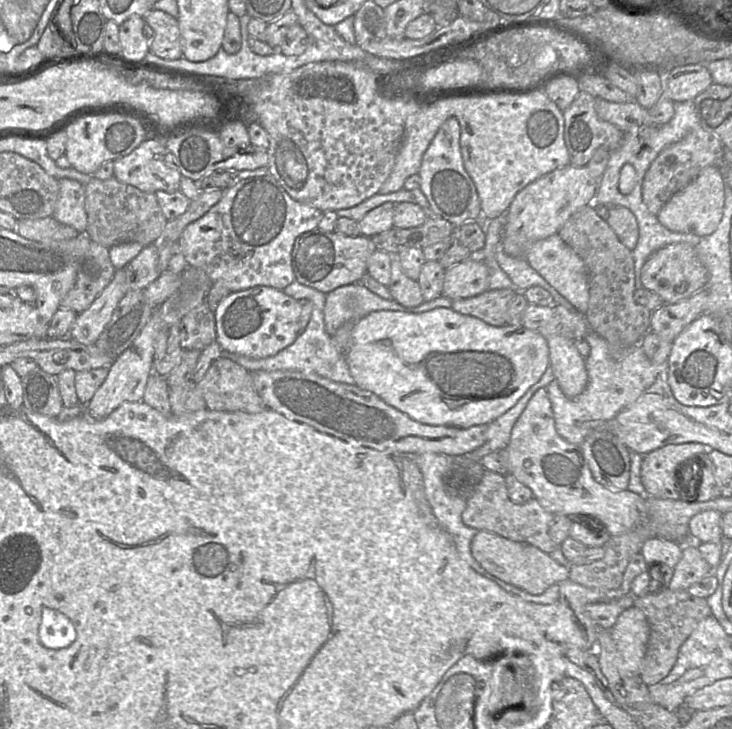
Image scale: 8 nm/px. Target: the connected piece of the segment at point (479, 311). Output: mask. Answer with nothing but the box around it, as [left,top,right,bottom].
[452,289,515,326]

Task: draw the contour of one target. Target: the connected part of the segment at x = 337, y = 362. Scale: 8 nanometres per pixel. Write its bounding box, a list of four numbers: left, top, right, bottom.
[222,281,354,385]

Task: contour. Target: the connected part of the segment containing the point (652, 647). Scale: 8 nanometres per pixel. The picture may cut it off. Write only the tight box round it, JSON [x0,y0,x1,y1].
[634,589,712,686]

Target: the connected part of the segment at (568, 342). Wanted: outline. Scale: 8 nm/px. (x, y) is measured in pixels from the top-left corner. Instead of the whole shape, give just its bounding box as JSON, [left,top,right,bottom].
[545,335,588,398]

